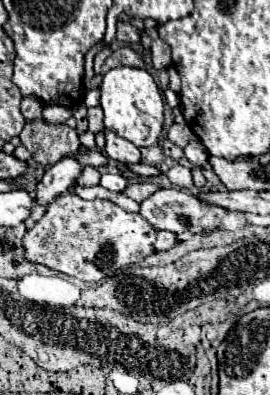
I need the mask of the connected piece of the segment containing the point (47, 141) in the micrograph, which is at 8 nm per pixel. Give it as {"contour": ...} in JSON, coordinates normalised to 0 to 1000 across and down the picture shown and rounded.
{"contour":[[[156,301],[96,311],[74,337],[74,362],[119,387],[119,403],[156,418],[200,418],[244,397],[289,403],[304,420],[352,425],[400,413],[374,385],[311,377],[289,337],[252,316],[178,316]]]}

